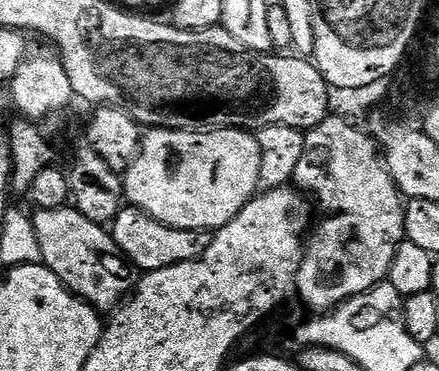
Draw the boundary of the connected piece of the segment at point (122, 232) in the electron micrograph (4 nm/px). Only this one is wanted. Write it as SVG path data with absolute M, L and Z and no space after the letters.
M132 206L122 207L118 212L111 225L111 235L117 244L118 253L124 256L134 269L142 273L163 270L179 262L198 260L213 241L213 236L209 232L192 232L172 228Z

